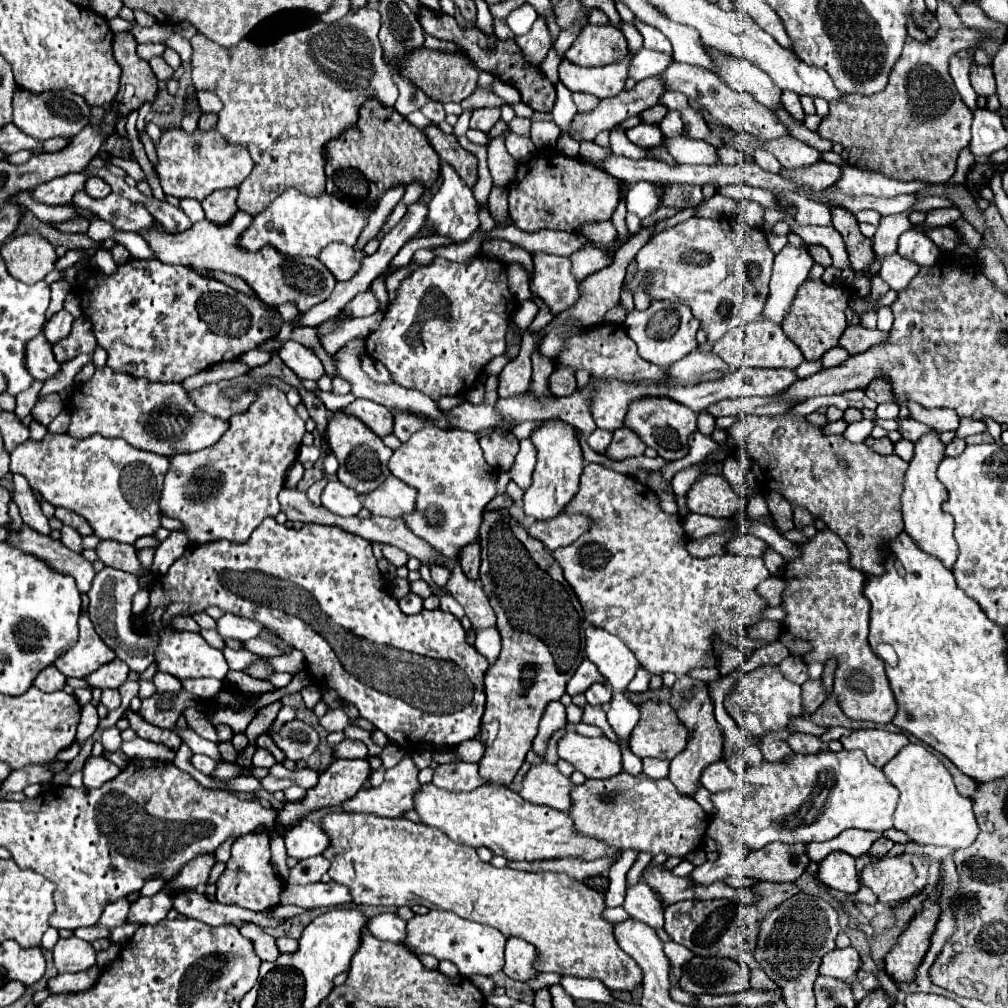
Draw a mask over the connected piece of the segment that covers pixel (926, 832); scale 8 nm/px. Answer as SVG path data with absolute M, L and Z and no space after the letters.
M918 743L906 745L884 765L882 771L900 791L900 801L894 813L894 829L904 831L918 845L946 845L952 849L972 845L978 835L972 801L956 791L948 769L926 747Z

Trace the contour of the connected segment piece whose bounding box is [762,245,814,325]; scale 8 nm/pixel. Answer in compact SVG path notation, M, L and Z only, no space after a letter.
M786 245L774 259L772 279L770 279L770 295L766 299L764 319L772 323L782 323L788 315L792 301L796 297L798 287L806 281L806 275L814 261L810 259L806 245L804 247L792 247Z

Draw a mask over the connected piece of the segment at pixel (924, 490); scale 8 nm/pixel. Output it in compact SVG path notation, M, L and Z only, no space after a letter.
M930 429L926 437L918 439L914 443L914 457L910 461L910 467L904 477L904 493L902 493L902 515L904 515L904 531L910 533L910 537L916 541L920 549L926 553L936 555L948 569L952 569L956 555L958 555L958 545L952 537L954 531L954 519L950 513L942 509L942 503L948 501L946 487L938 481L936 469L940 461L946 457L946 445L940 441L940 431Z

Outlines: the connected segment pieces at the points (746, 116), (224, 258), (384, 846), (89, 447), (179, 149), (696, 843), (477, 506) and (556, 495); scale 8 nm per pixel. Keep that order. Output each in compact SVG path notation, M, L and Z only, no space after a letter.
M673 61L668 69L664 69L664 73L660 75L660 81L664 83L666 91L684 93L692 103L696 103L698 107L708 111L718 123L722 123L734 131L746 131L746 133L752 133L764 141L788 135L786 127L772 115L770 109L766 109L764 105L758 105L758 101L754 101L754 97L750 97L748 93L738 93L738 91L730 89L726 83L722 83L708 69Z
M236 211L236 215L230 219L230 225L210 225L210 221L204 219L192 225L186 233L176 235L164 233L160 223L156 225L158 225L156 231L142 235L162 263L184 265L192 269L216 269L238 275L258 293L258 297L262 297L262 301L266 301L266 305L278 307L286 301L294 301L298 303L298 311L304 313L310 307L322 303L326 297L330 297L334 289L336 283L334 275L316 257L282 257L282 253L270 249L270 245L258 249L258 253L242 249L238 245L238 237L242 237L244 229L252 225L252 215L248 213Z
M330 811L320 819L320 825L330 837L330 845L322 853L330 861L328 875L332 881L348 887L356 905L426 905L428 909L448 909L464 919L492 925L504 933L504 937L520 937L532 943L540 953L536 963L538 971L594 977L600 979L610 991L632 991L642 981L642 969L618 947L612 933L614 925L604 921L600 915L606 907L604 895L576 879L570 879L568 875L530 873L510 867L496 869L494 865L484 863L474 847L454 843L450 837L446 837L446 833L438 829L434 831L424 823L414 823L404 817L382 819L378 815Z
M46 433L44 439L26 439L12 451L10 471L24 475L32 489L54 507L66 507L82 515L100 539L134 543L142 535L154 535L160 527L158 497L168 459L134 449L122 439L102 435L74 439L68 433Z
M182 129L162 131L162 139L156 145L158 153L158 177L164 193L178 199L192 197L202 201L216 189L238 187L252 171L254 161L244 147L230 145L218 131L200 131L186 133Z
M622 771L622 773L618 773L618 777L588 779L586 783L576 785L570 793L570 799L572 799L572 807L570 807L568 815L572 817L576 831L580 831L584 837L594 837L594 839L608 843L616 851L616 855L620 855L628 849L634 849L638 853L646 851L652 857L658 853L664 853L668 857L684 859L692 849L700 849L704 843L704 837L706 837L708 813L692 797L678 793L678 789L674 789L674 783L670 781L670 777L654 781L644 773L634 777L628 771Z
M424 427L394 451L388 469L406 485L418 489L416 511L404 517L406 525L418 537L436 537L436 533L478 533L482 509L496 495L498 471L486 465L480 443L470 431Z
M546 419L532 431L532 443L538 451L532 485L524 493L524 511L530 519L552 519L564 511L564 505L578 493L580 475L584 471L584 455L578 429L562 419Z

